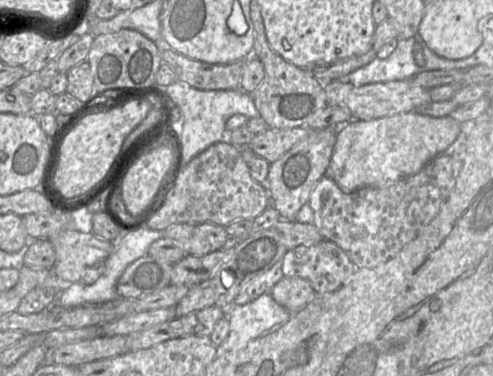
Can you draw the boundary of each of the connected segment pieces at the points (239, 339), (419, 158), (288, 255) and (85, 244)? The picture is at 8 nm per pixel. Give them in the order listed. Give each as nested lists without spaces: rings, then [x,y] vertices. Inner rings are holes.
[[[264,293],[247,304],[224,308],[224,316],[229,321],[229,334],[218,346],[218,354],[245,348],[250,341],[287,323],[291,314],[270,293]]]
[[[414,111],[373,120],[351,120],[337,128],[336,143],[326,175],[346,193],[364,187],[384,187],[393,184],[403,177],[418,173],[433,158],[444,153],[460,134],[460,124],[449,115],[435,118]]]
[[[329,240],[292,248],[285,253],[282,262],[282,271],[285,277],[297,277],[308,280],[316,295],[323,295],[337,290],[356,269],[347,253]]]
[[[77,230],[63,231],[49,239],[56,252],[53,272],[60,284],[82,282],[84,271],[114,250],[114,243]]]

